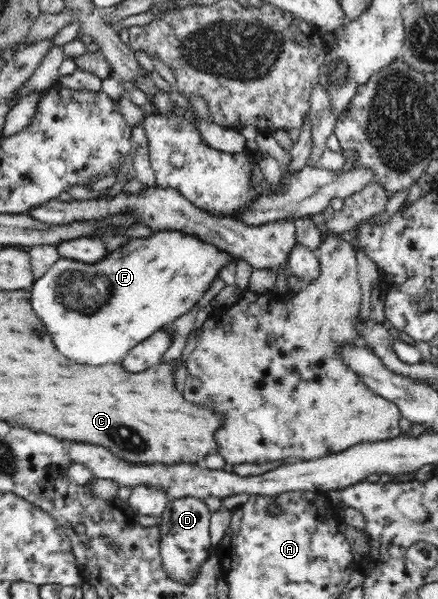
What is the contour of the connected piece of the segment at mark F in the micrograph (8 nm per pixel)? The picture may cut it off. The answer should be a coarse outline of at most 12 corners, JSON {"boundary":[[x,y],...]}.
{"boundary":[[181,232],[30,289],[57,349],[117,363],[185,315],[231,254]]}

